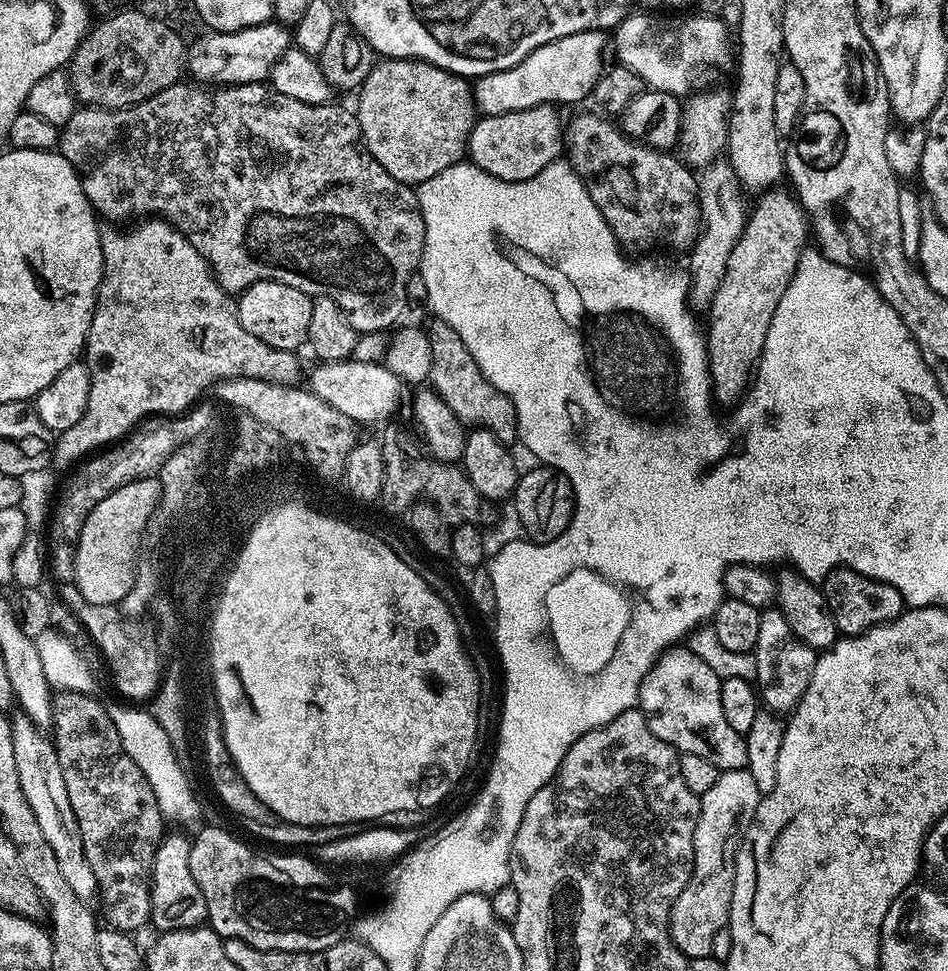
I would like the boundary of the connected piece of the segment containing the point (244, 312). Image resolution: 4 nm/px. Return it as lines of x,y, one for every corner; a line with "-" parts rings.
263,280
239,293
236,309
240,325
254,338
262,338
266,346
274,346
278,350
296,352
305,347
310,330
310,310
313,297
302,290
294,290
294,286
286,286
282,282

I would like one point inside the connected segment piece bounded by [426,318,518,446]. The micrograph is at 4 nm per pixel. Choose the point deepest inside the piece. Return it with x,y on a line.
454,376

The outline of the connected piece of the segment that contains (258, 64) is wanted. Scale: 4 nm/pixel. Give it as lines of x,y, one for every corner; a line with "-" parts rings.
269,22
243,28
237,32
213,32
209,31
208,36
200,36
196,41
191,41
190,55
186,60
186,68
190,73
191,79
204,86
231,86
234,84
259,84
267,81
272,74
274,62
282,58
282,54
290,46
290,32
283,24

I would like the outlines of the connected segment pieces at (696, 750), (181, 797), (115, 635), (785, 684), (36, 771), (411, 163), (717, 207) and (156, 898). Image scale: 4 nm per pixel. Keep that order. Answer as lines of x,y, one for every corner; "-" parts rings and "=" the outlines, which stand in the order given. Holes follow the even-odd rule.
673,646
668,651
661,652
651,670
644,675
644,681
640,684
638,707
648,719
650,730
658,734
662,742
676,749
677,753
699,754
709,762
714,762
714,766
718,766
721,770
742,768
748,763
746,740
741,733
732,729
730,722
726,722
722,714
720,682
721,677
716,676
715,670
702,657
687,652
684,646
=
120,704
111,705
112,721
122,738
124,752
130,754
138,770
146,774
146,782
150,782
154,790
154,798
158,798
158,809
161,810
165,821
169,825
185,824
186,827
195,829
202,820
202,804
196,801
196,796
192,793
192,784
188,781
189,773
178,762
170,746
170,738
166,738
166,730
158,726
151,711
139,712
136,709
139,707
-
123,706
128,708
123,708
=
65,583
62,590
64,590
65,602
72,607
73,614
80,619
81,626
88,631
88,636
96,643
97,650
104,655
104,660
108,663
108,672
112,675
117,690
125,696
123,699
128,702
140,702
136,700
144,699
147,701
160,687
162,679
156,675
158,656
152,656
152,652
148,652
148,648
144,648
144,644
136,640
136,636
128,636
128,632
124,632
123,624
120,624
120,620
116,620
116,612
112,612
114,604
86,602
86,598
82,598
82,594
76,589
75,583
=
769,606
763,609
758,622
758,642
754,649
754,680
759,685
758,696
763,707
777,714
791,713
802,694
806,694
806,686
810,686
810,674
814,674
817,655
817,649
806,646
806,642
792,633
790,622
786,622
779,607
=
18,714
14,716
11,726
11,741
14,749
15,765
18,769
19,786
34,810
34,822
42,829
48,845
54,850
58,867
64,879
78,898
85,902
97,895
94,873
87,864
85,847
79,834
78,822
75,821
73,807
66,793
66,782
59,765
55,743
29,717
=
384,58
360,85
358,95
360,101
354,105
354,111
360,123
360,139
366,151
380,163
386,174
390,174
390,178
398,178
398,182
409,186
418,186
465,159
468,135
478,119
474,92
465,77
456,76
425,60
=
713,162
699,173
698,195
700,198
702,229
699,239
696,240
690,250
692,257
688,260
688,268
692,271
692,284
690,280
686,288
686,304
693,313
699,314
700,312
700,314
704,314
712,307
712,299
714,294
718,294
718,286
722,282
722,274
726,274
726,258
730,254
730,250
734,250
734,246
744,229
746,207
744,208
744,198
740,192
742,193
741,182
734,174
732,165
727,162
=
165,835
157,851
151,873
152,915
151,927
156,927
157,933
173,932
174,930
190,930
199,928
207,921
206,898
202,898
202,890
198,890
198,882
194,882
194,874
190,874
190,850
192,840
184,836

